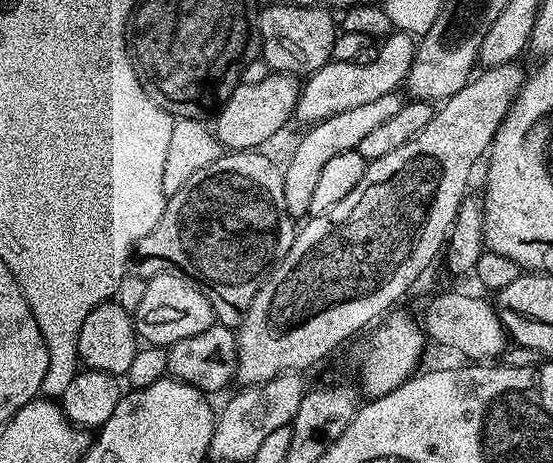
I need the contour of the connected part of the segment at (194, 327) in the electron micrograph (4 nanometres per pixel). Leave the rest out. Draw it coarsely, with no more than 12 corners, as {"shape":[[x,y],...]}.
{"shape":[[155,272],[134,332],[169,347],[216,324],[212,303],[181,272]]}

